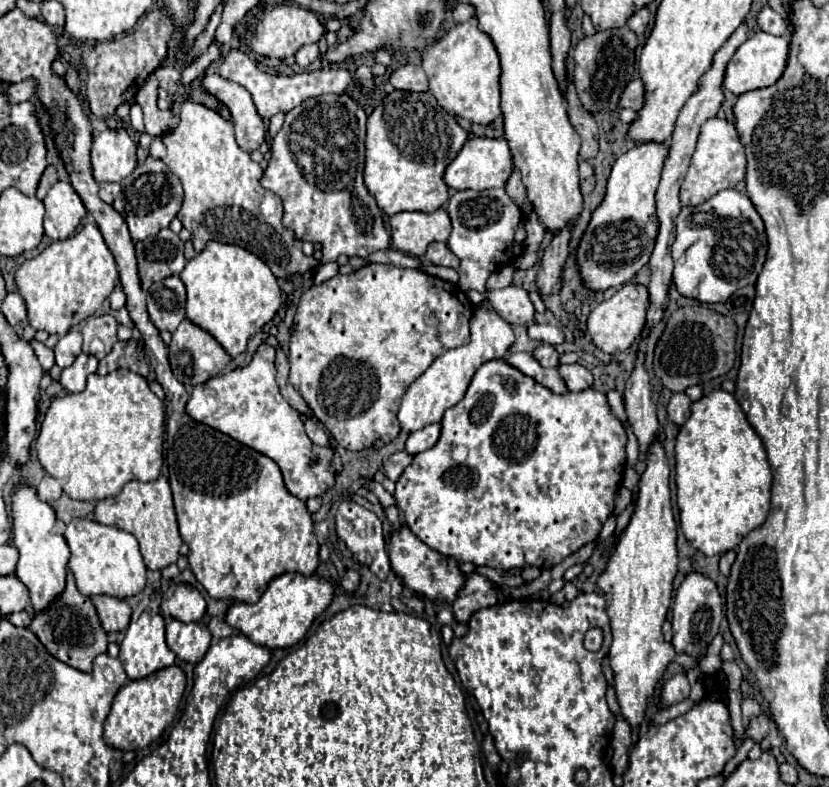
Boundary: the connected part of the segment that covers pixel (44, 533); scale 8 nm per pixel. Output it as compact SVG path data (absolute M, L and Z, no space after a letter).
M20 481L12 489L12 537L20 551L20 561L16 567L18 579L30 589L30 599L34 611L46 609L66 585L66 569L70 561L70 549L64 535L54 533L56 511L50 503L42 501L32 485Z

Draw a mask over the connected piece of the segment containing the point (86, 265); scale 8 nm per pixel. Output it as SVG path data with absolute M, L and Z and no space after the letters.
M86 223L64 241L52 241L38 257L26 259L16 271L16 287L28 309L28 323L58 337L100 309L118 281L116 261L94 223Z

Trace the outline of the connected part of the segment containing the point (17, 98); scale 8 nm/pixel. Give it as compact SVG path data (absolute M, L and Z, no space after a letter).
M24 79L20 83L8 85L8 89L4 89L4 93L8 93L8 97L12 99L10 103L22 103L28 101L36 95L36 79Z

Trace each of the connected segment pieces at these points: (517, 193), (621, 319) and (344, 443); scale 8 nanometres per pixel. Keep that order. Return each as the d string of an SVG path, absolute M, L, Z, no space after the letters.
M514 169L512 177L508 179L508 183L506 183L506 193L508 193L508 197L510 197L516 205L522 205L522 203L524 203L524 199L526 199L526 187L524 187L522 181L520 181L520 171L518 171L518 169Z
M626 283L610 299L604 299L588 317L588 333L592 335L594 345L610 355L626 351L640 337L646 323L648 303L648 287L640 283Z
M370 263L348 275L338 273L322 285L312 285L300 297L290 331L288 381L308 403L318 421L334 435L340 447L362 451L372 447L376 439L390 443L400 433L396 411L404 391L440 353L468 343L472 315L474 305L458 285L418 269Z

